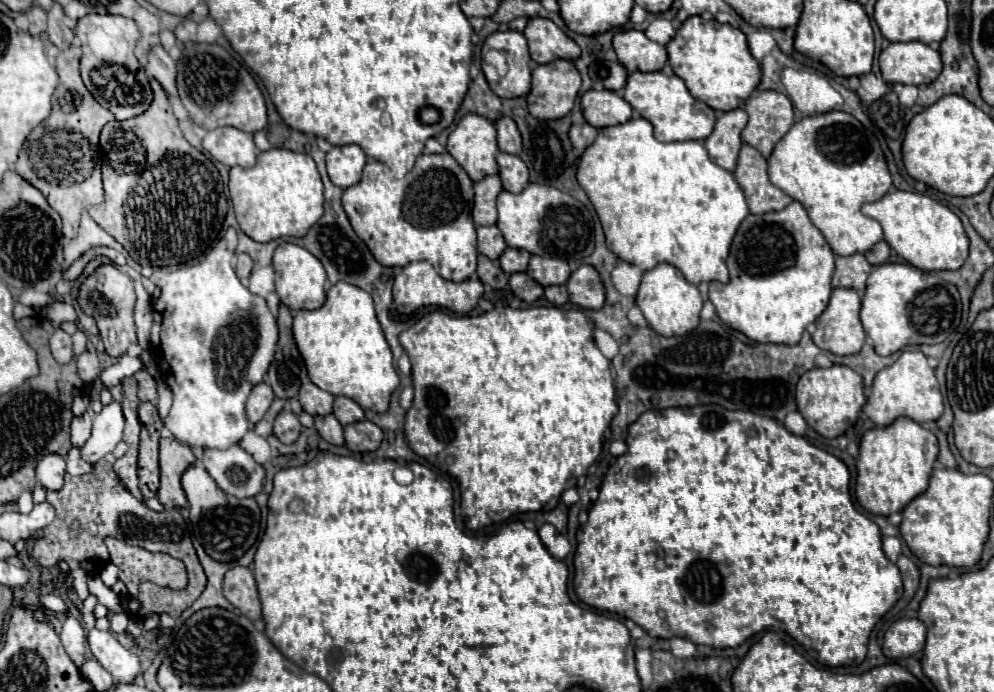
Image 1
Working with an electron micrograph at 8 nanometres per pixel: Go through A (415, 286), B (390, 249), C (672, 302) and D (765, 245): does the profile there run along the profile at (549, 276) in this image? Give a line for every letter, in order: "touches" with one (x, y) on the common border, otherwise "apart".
A: apart
B: apart
C: apart
D: apart

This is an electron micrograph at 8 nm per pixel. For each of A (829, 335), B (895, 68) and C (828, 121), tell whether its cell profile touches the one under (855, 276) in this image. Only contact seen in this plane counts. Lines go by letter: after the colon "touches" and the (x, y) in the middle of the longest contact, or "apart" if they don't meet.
A: touches (849, 288)
B: apart
C: touches (849, 255)

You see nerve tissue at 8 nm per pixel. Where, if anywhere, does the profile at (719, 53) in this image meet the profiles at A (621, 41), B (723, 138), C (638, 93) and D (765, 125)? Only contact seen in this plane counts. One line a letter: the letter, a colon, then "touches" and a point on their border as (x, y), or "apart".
A: touches (667, 54)
B: touches (732, 109)
C: touches (691, 92)
D: touches (748, 97)

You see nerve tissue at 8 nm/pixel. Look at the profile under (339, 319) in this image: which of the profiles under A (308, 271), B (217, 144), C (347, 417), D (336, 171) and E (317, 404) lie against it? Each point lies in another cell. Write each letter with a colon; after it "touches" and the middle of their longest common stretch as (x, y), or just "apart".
A: touches (318, 307)
B: apart
C: touches (353, 401)
D: apart
E: touches (321, 388)

